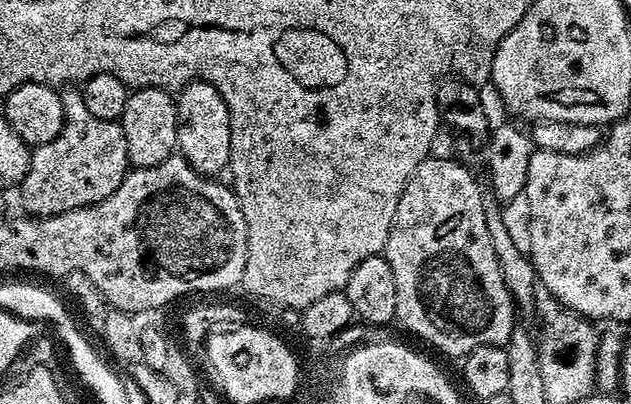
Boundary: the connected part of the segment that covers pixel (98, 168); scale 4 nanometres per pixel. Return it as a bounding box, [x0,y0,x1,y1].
[21,90,132,217]

